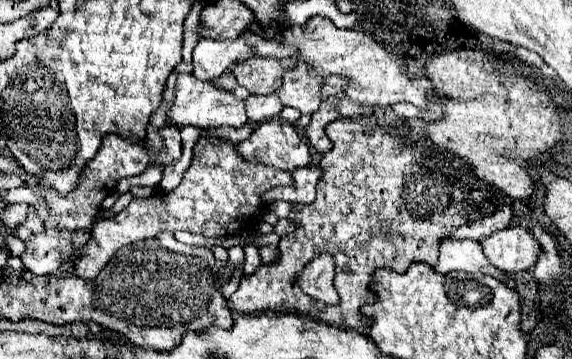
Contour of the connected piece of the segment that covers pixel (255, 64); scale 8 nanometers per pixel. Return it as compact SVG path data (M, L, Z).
M251 57L233 65L233 75L251 95L269 95L281 87L283 65L273 57Z

